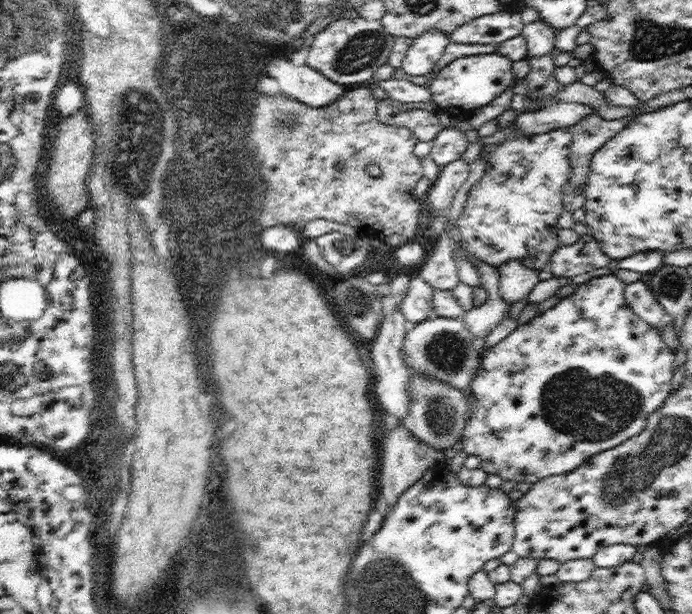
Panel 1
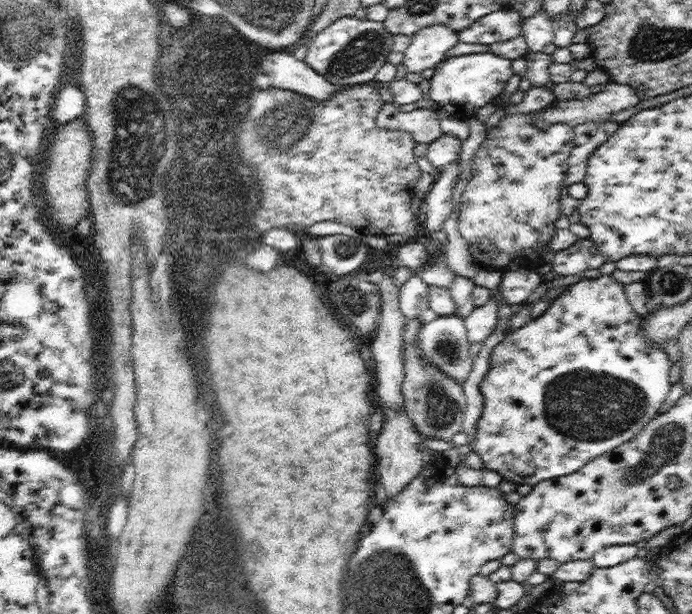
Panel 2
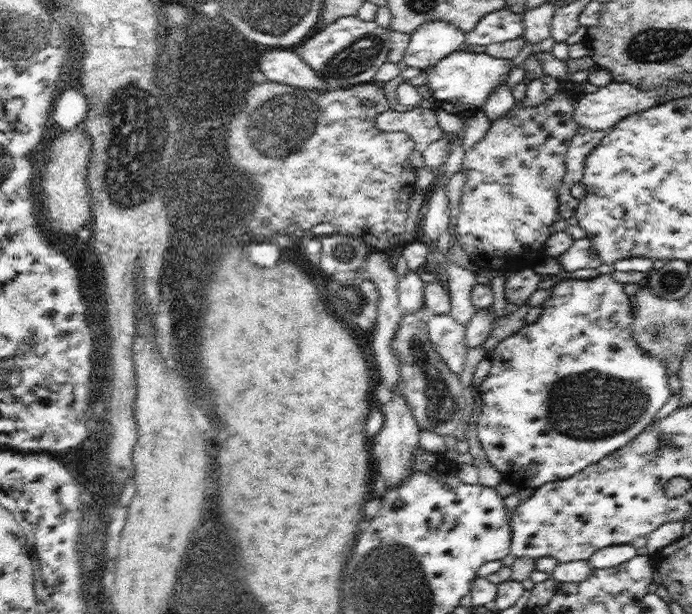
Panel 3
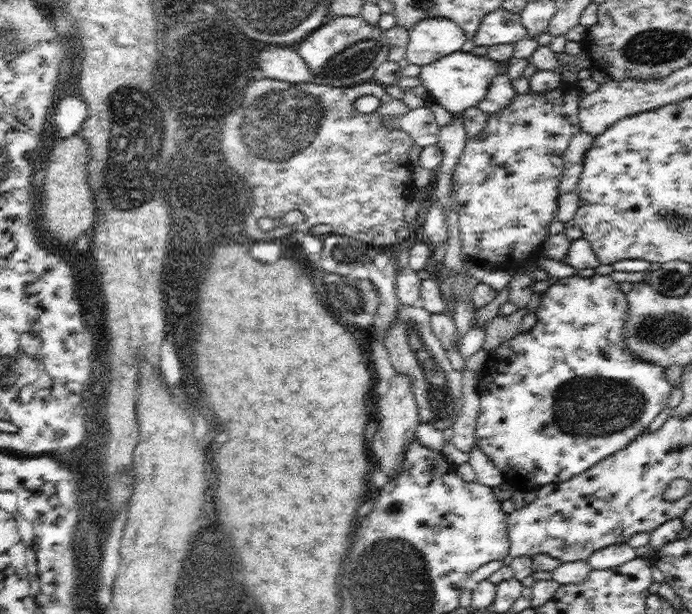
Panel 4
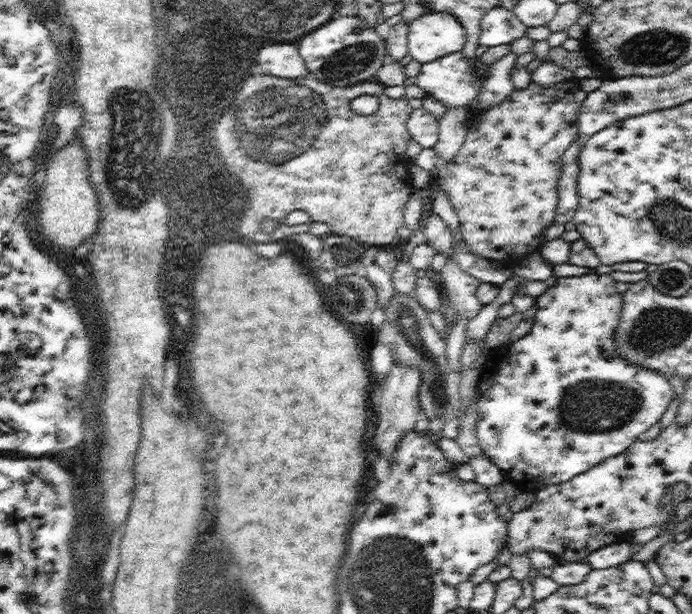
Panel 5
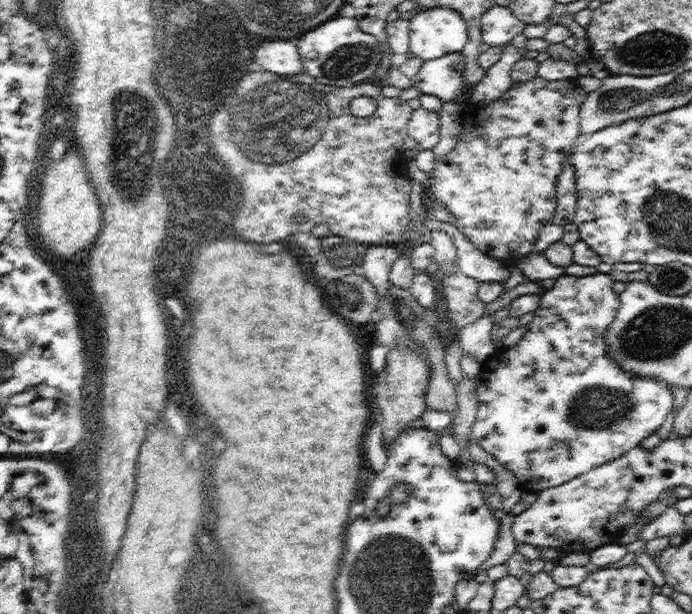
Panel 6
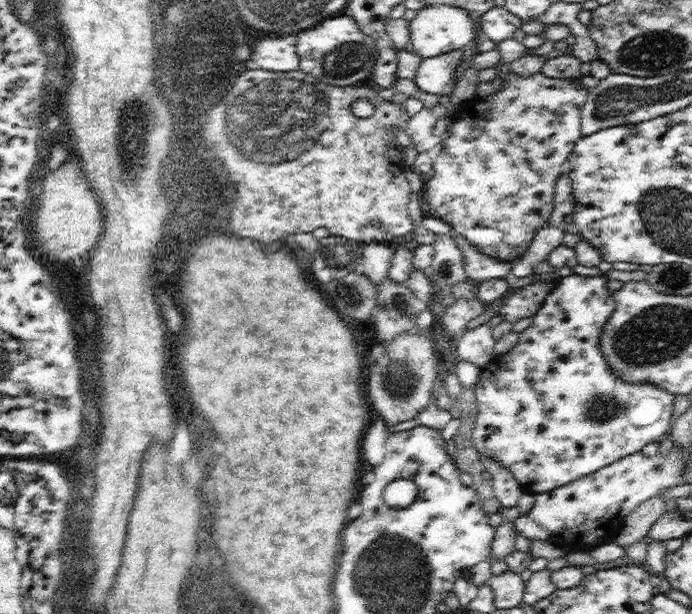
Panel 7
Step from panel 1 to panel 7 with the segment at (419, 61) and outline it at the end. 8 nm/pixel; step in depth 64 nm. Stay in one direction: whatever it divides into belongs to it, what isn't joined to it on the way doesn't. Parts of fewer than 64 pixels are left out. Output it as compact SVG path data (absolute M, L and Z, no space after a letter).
M441 4L441 6L427 6L417 12L417 16L409 22L409 38L413 52L417 52L419 58L431 58L461 50L475 38L475 32L469 14L463 8Z

